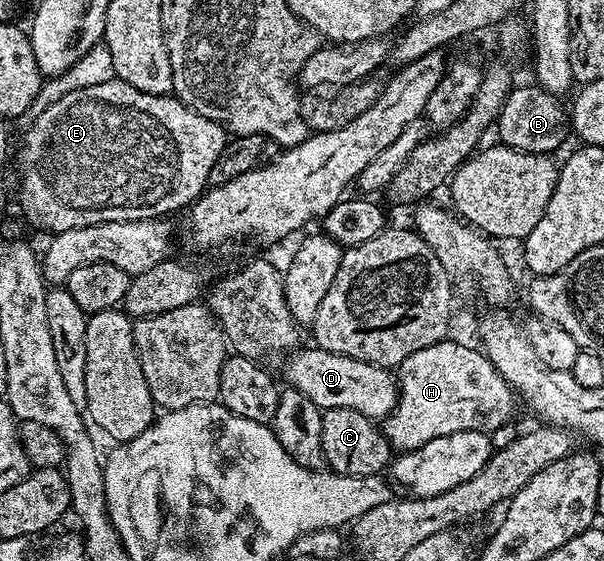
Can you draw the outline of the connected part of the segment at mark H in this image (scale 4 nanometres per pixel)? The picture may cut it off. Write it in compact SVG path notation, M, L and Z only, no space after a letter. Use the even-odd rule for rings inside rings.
M446 339L431 343L431 347L423 347L423 351L407 355L407 359L403 359L403 363L396 366L395 376L397 406L384 418L383 428L390 450L398 454L410 453L423 447L423 443L431 443L431 439L455 435L459 431L479 431L493 435L496 434L496 429L503 428L513 417L514 388L505 381L480 348L472 349L461 341Z

